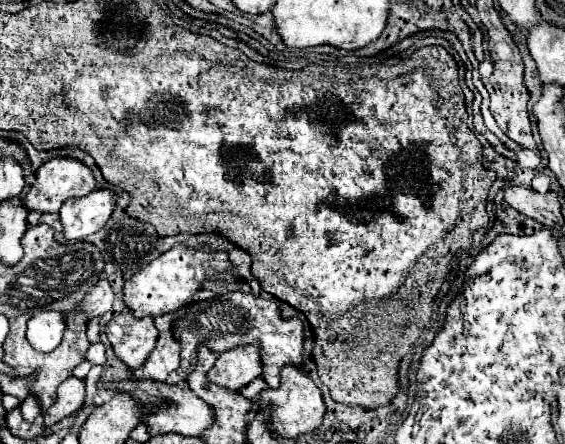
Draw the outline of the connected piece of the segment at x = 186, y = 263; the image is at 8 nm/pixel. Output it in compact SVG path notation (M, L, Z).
M175 245L167 253L161 253L157 259L153 259L147 267L143 267L139 273L135 273L125 285L123 285L123 303L133 311L137 319L141 317L157 317L171 311L177 311L185 305L185 301L197 293L207 277L217 277L221 271L231 267L227 253L211 253L207 249L189 249L187 245Z

